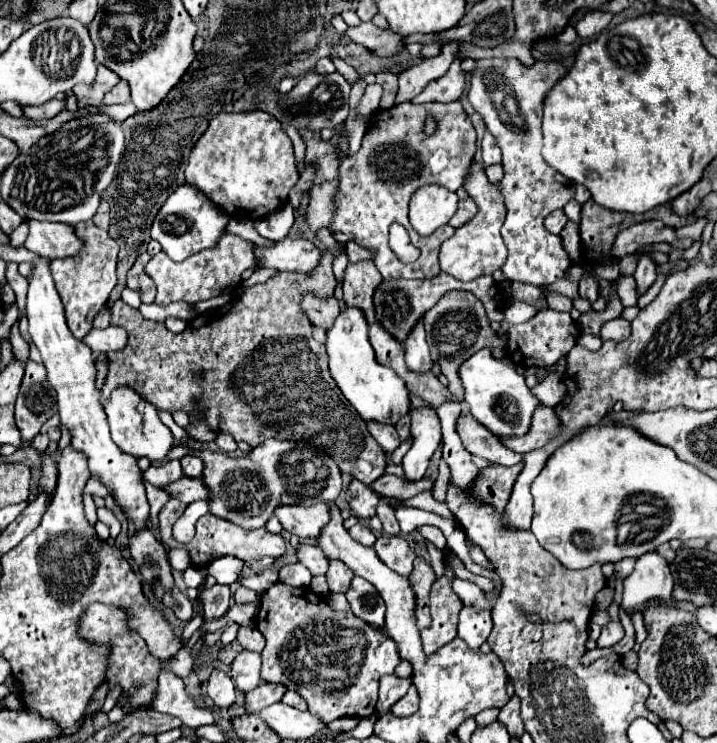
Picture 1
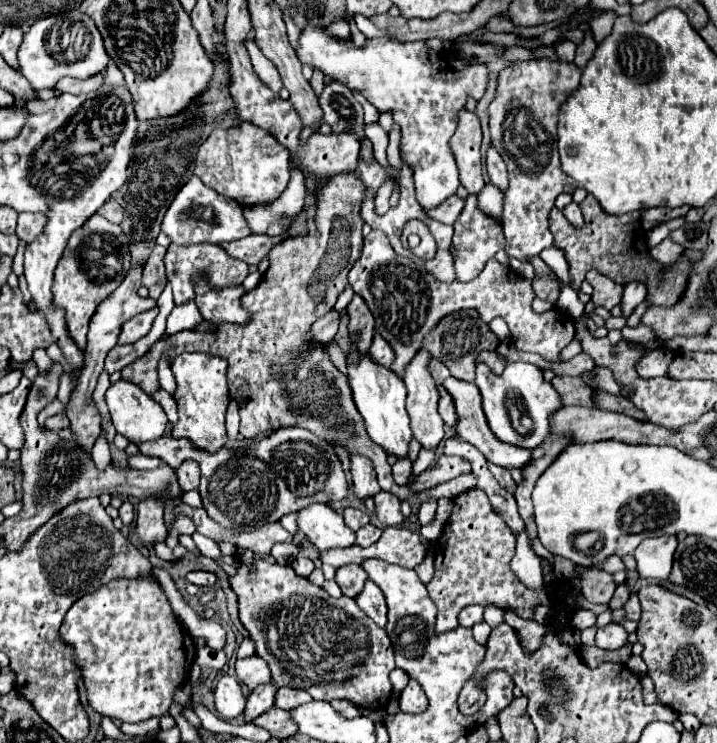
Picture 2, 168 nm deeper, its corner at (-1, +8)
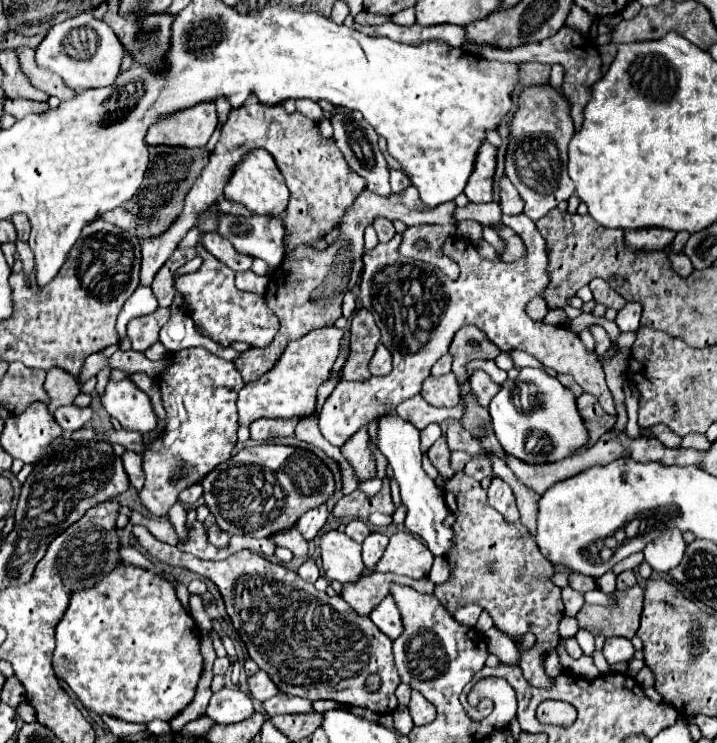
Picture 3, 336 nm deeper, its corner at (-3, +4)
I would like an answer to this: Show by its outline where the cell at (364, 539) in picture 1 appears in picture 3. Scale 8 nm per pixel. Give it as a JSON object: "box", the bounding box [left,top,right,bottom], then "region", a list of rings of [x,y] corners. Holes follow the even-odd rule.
{"box":[362,532,388,572],"region":[[[372,532],[372,534],[364,540],[364,544],[362,544],[362,548],[364,548],[364,550],[362,550],[362,558],[364,558],[364,566],[366,566],[370,572],[374,572],[376,562],[380,562],[386,546],[388,546],[388,536],[384,536],[384,534],[380,534],[380,532]]]}

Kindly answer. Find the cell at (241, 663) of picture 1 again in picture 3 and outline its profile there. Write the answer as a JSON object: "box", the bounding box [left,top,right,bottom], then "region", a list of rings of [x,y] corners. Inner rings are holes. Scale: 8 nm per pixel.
{"box":[248,670,278,702],"region":[[[260,670],[252,678],[248,678],[248,686],[250,686],[252,698],[256,698],[260,702],[264,702],[264,700],[268,700],[268,698],[272,698],[272,696],[278,694],[276,684],[268,678],[268,674],[264,674],[264,670]]]}

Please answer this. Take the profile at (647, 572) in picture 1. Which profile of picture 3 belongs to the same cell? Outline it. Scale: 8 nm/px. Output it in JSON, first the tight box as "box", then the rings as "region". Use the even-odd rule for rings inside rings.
{"box":[644,530,686,572],"region":[[[664,530],[664,534],[660,534],[660,538],[652,540],[644,548],[644,556],[646,556],[646,562],[654,568],[654,572],[668,572],[680,564],[684,550],[686,550],[686,542],[682,538],[682,532]]]}

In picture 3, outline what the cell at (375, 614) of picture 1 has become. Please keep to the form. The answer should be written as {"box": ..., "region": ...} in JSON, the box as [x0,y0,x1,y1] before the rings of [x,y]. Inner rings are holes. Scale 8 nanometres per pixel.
{"box":[370,596,404,640],"region":[[[388,596],[384,598],[384,602],[370,614],[370,620],[390,638],[396,640],[400,636],[400,632],[404,630],[402,626],[402,618],[400,618],[400,610],[396,608],[396,602]]]}

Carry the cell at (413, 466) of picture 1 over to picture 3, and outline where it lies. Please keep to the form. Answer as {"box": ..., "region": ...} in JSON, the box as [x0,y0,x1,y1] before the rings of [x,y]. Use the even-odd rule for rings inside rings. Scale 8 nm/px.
{"box":[420,424,442,454],"region":[[[430,424],[420,432],[420,450],[422,454],[426,454],[430,450],[430,446],[442,436],[442,430],[438,424]]]}

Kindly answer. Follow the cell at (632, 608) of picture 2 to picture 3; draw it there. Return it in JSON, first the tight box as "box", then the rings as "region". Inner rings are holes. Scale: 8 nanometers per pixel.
{"box":[576,586,644,638],"region":[[[632,586],[624,592],[614,592],[614,606],[594,606],[584,604],[582,610],[576,614],[576,620],[580,628],[592,632],[594,636],[602,634],[604,638],[618,636],[618,638],[634,638],[638,624],[640,624],[640,612],[644,606],[644,590],[640,586]]]}

